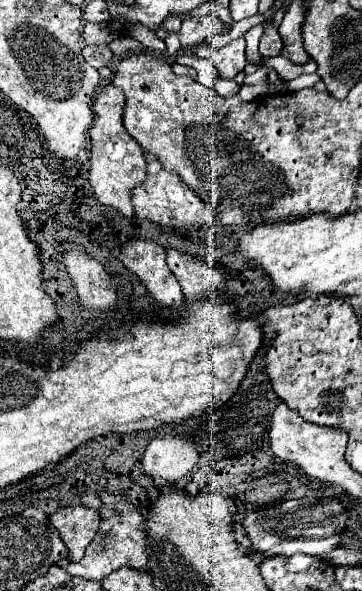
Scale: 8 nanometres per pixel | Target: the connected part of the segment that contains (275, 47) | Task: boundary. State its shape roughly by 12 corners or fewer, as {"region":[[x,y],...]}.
{"region":[[265,22],[259,52],[281,54],[283,40],[273,22]]}

